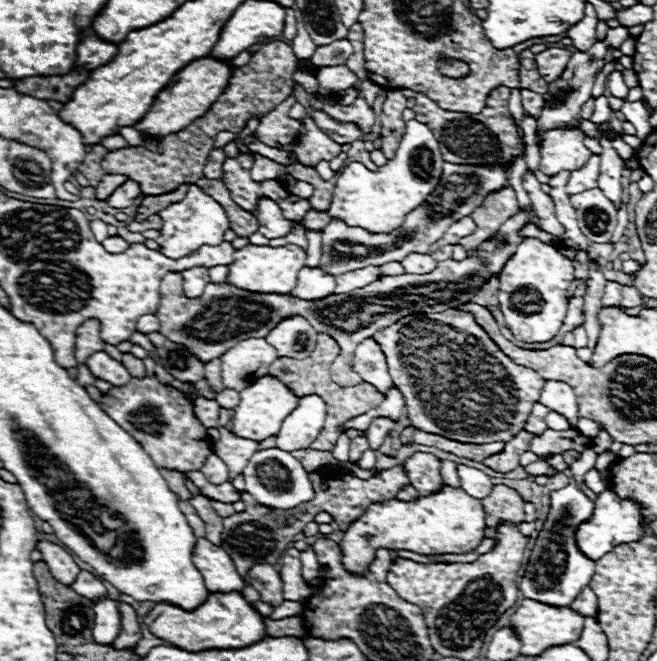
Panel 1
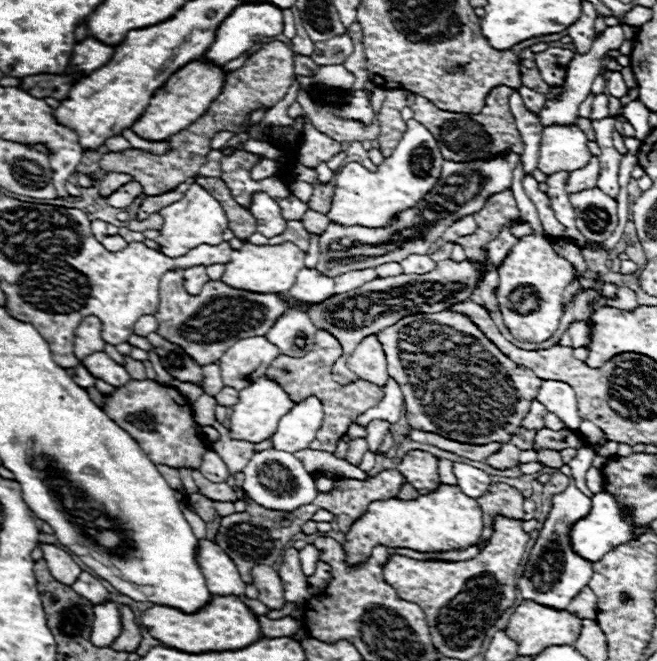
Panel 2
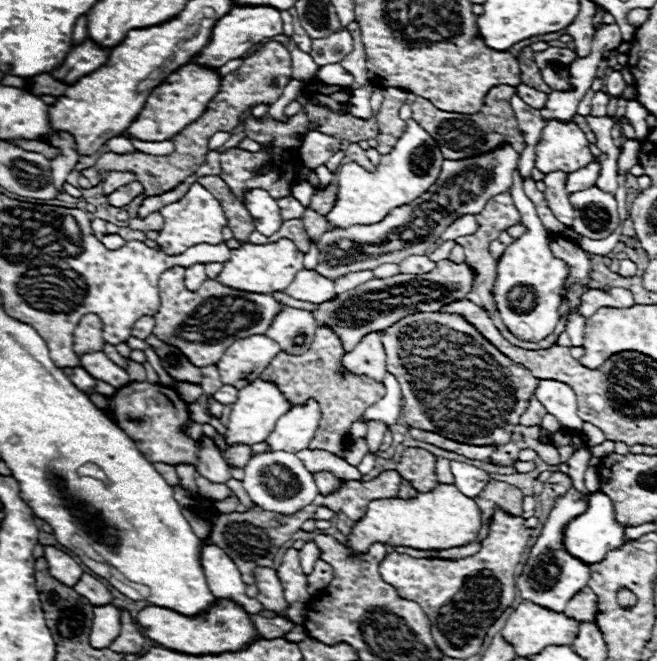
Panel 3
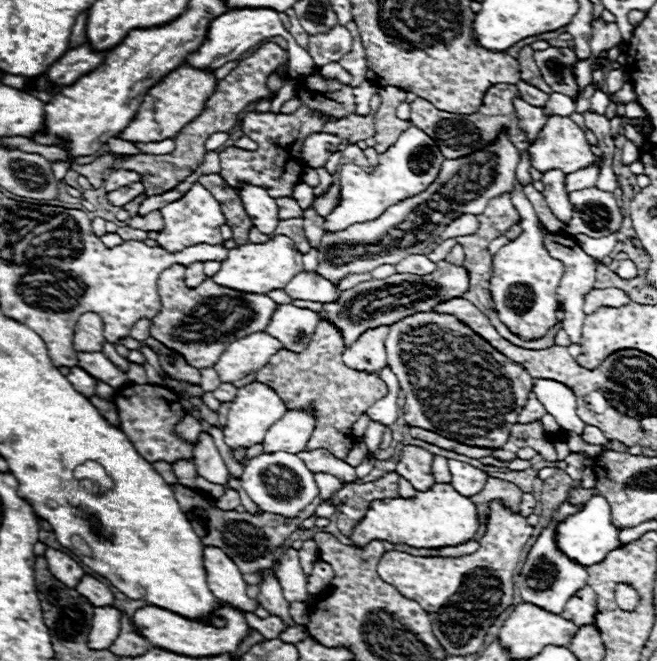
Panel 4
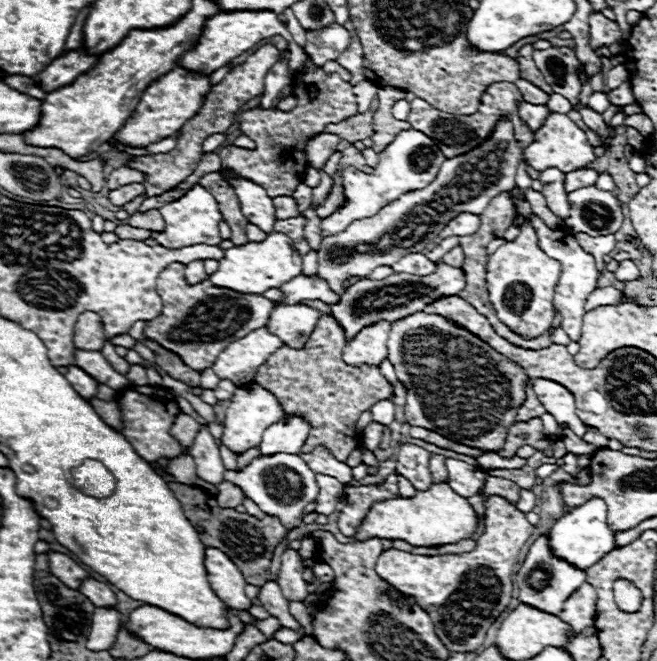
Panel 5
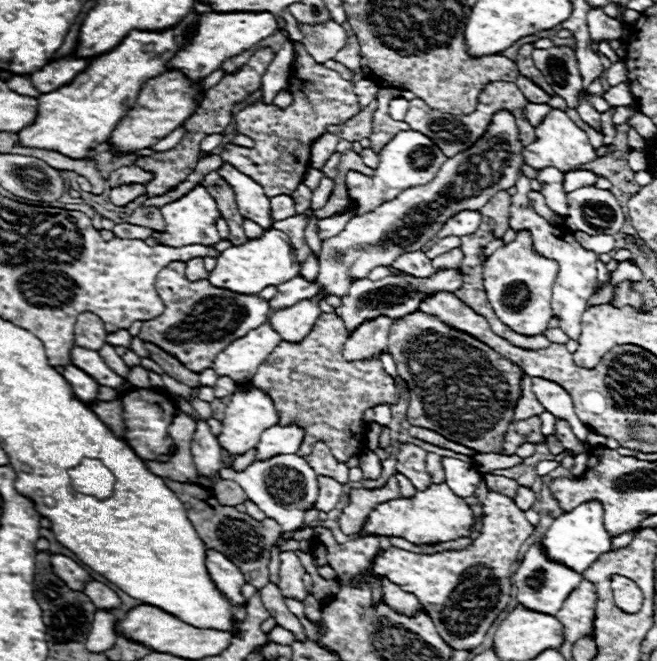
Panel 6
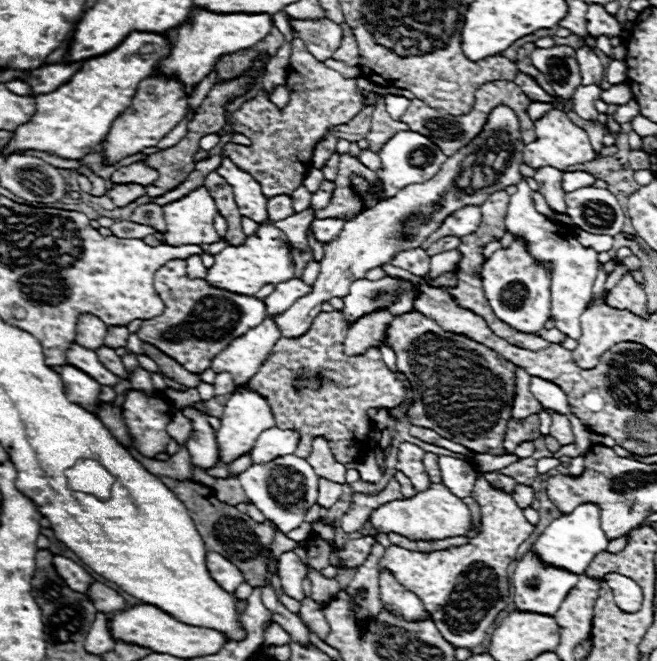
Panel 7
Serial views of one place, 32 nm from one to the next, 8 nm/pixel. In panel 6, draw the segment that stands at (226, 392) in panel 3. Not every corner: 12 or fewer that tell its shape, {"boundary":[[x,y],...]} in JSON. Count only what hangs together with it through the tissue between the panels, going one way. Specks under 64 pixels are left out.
{"boundary":[[218,376],[216,398],[232,396],[236,384],[228,376]]}

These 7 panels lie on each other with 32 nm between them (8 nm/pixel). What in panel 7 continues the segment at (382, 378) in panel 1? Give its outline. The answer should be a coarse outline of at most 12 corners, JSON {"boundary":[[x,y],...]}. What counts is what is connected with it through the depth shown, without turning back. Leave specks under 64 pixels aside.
{"boundary":[[388,310],[364,314],[348,326],[344,352],[380,346]]}

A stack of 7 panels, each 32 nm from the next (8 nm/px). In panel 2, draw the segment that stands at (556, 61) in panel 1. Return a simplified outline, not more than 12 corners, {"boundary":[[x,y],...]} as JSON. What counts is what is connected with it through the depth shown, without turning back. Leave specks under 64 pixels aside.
{"boundary":[[548,48],[534,56],[542,78],[562,86],[574,52]]}

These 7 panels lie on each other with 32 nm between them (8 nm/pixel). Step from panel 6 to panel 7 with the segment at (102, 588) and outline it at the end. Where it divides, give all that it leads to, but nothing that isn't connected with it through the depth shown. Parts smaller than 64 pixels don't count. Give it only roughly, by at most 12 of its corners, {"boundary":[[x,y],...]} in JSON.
{"boundary":[[94,582],[88,592],[98,612],[126,608],[126,600],[106,584]]}

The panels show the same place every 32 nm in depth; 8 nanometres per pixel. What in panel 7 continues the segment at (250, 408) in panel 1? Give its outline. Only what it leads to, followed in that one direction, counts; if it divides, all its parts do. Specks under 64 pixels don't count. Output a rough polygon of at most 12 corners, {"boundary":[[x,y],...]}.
{"boundary":[[238,388],[216,430],[230,464],[274,426],[266,400]]}

